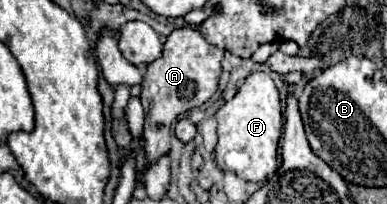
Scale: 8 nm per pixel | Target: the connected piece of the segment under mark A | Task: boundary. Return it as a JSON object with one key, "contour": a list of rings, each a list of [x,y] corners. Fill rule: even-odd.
{"contour":[[[179,27],[167,37],[161,57],[149,63],[141,83],[141,103],[145,109],[145,169],[169,153],[169,125],[181,113],[187,113],[193,107],[201,107],[216,92],[223,57],[223,50],[207,41],[201,41],[197,31],[191,27]]]}

